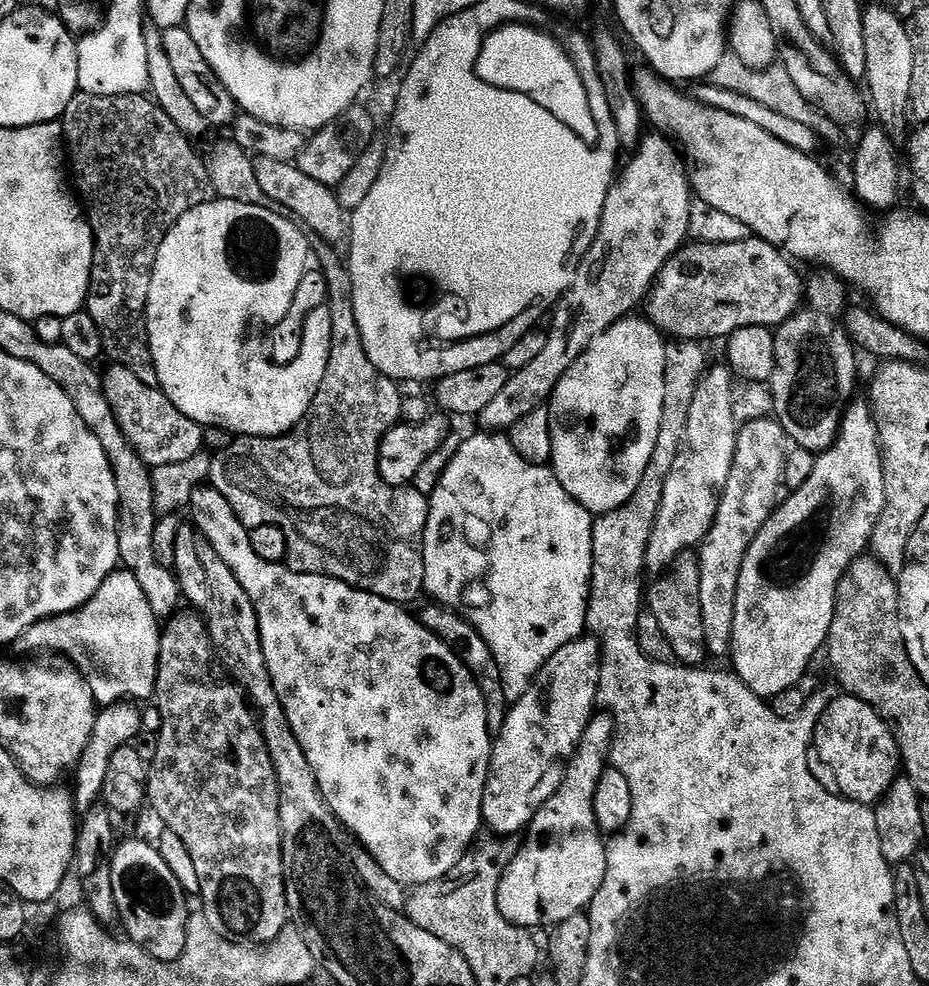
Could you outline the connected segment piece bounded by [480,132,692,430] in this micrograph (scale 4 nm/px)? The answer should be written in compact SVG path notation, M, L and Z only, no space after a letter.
M660 132L645 133L635 147L635 154L619 171L618 177L609 188L603 204L599 232L576 271L574 282L556 302L552 310L552 322L548 336L538 354L518 372L513 371L501 393L492 398L481 412L481 421L495 422L497 429L506 430L524 416L532 413L549 399L562 375L574 364L585 349L591 347L593 338L598 337L612 324L625 319L639 303L649 295L656 276L665 262L685 245L689 237L691 184L688 181L687 165L677 145Z

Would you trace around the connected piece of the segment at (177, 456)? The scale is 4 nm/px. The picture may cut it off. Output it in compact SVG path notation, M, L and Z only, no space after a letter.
M122 364L105 371L103 381L104 392L116 412L120 429L149 468L178 464L203 451L206 435L203 425L186 418L159 387L144 382L132 369Z

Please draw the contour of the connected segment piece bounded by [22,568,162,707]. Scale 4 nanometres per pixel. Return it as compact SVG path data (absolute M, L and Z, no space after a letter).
M120 568L103 580L102 586L83 607L64 615L39 620L28 628L22 637L22 645L24 644L30 652L54 652L53 654L66 658L87 679L97 703L101 707L108 707L123 700L134 702L148 699L149 701L155 695L161 631L159 617L156 617L146 601L142 586L131 571Z

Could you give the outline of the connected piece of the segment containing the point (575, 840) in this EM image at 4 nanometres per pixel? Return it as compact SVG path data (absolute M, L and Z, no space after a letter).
M597 711L582 734L576 753L567 761L564 781L560 783L556 793L534 814L536 828L528 825L517 852L520 860L514 857L516 864L510 861L508 868L502 874L501 882L504 888L498 886L498 910L508 912L508 916L512 916L512 921L520 920L518 924L520 928L537 930L536 928L542 927L543 924L555 926L572 915L583 913L592 903L594 894L598 894L606 878L608 854L605 837L594 814L594 790L598 790L598 778L602 778L604 769L608 767L610 742L613 738L614 722L611 712Z

